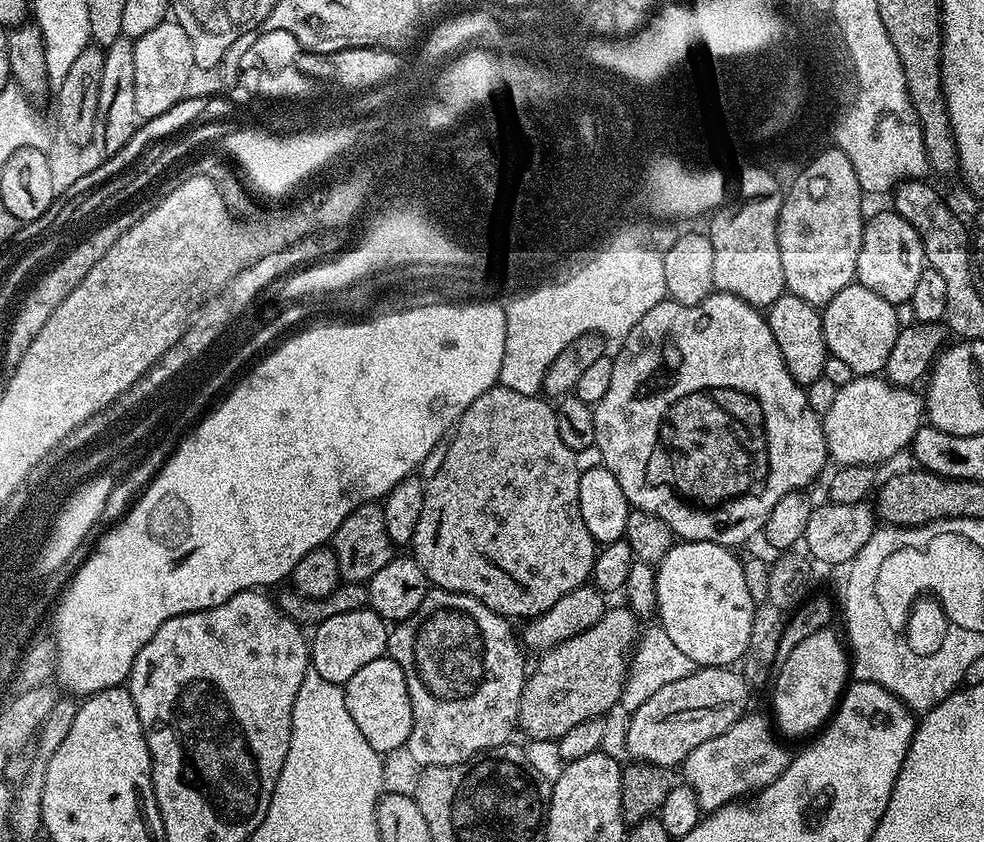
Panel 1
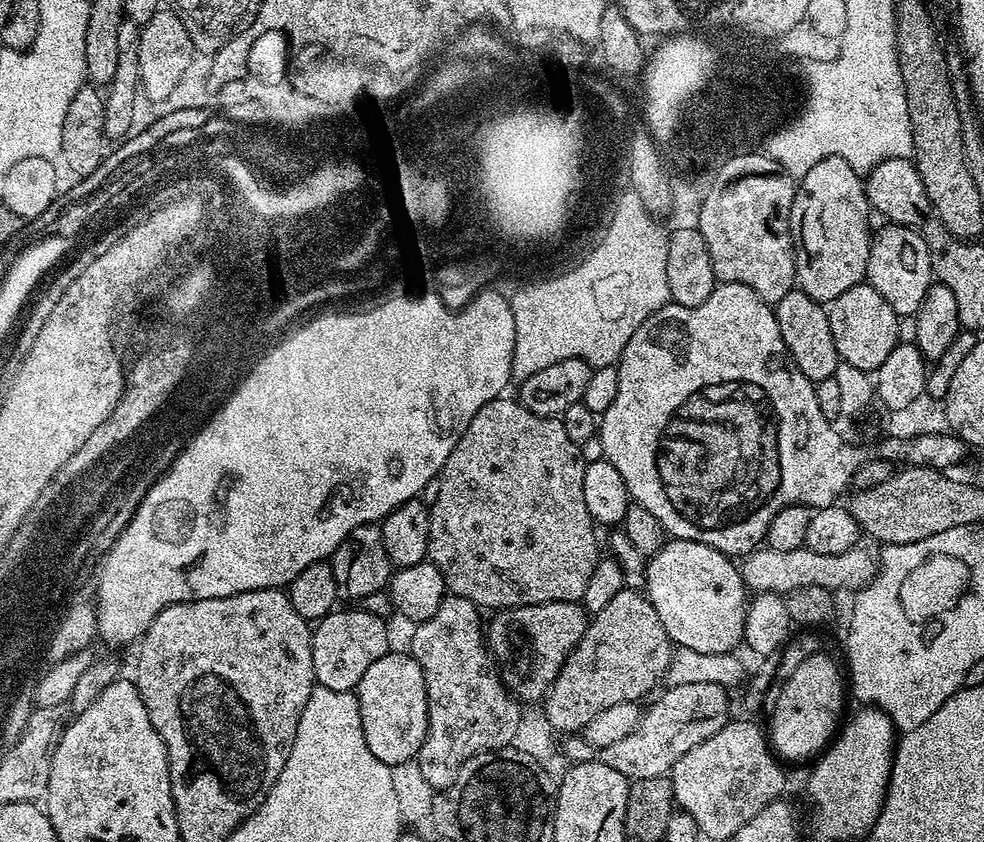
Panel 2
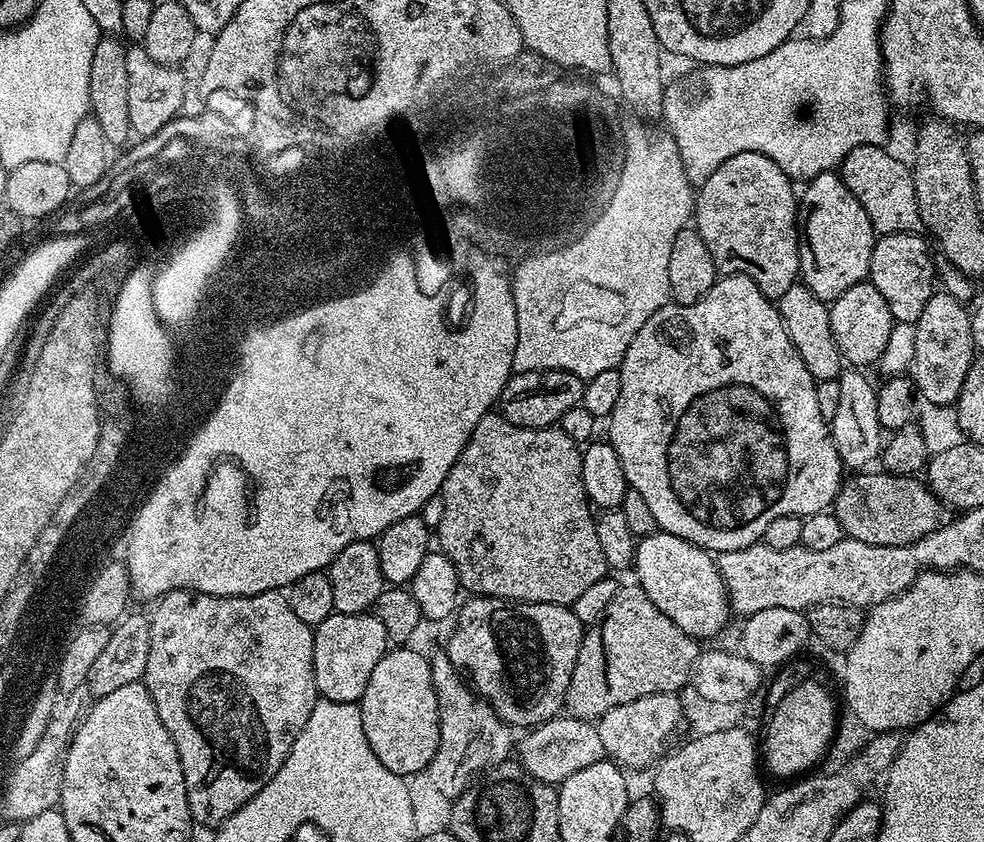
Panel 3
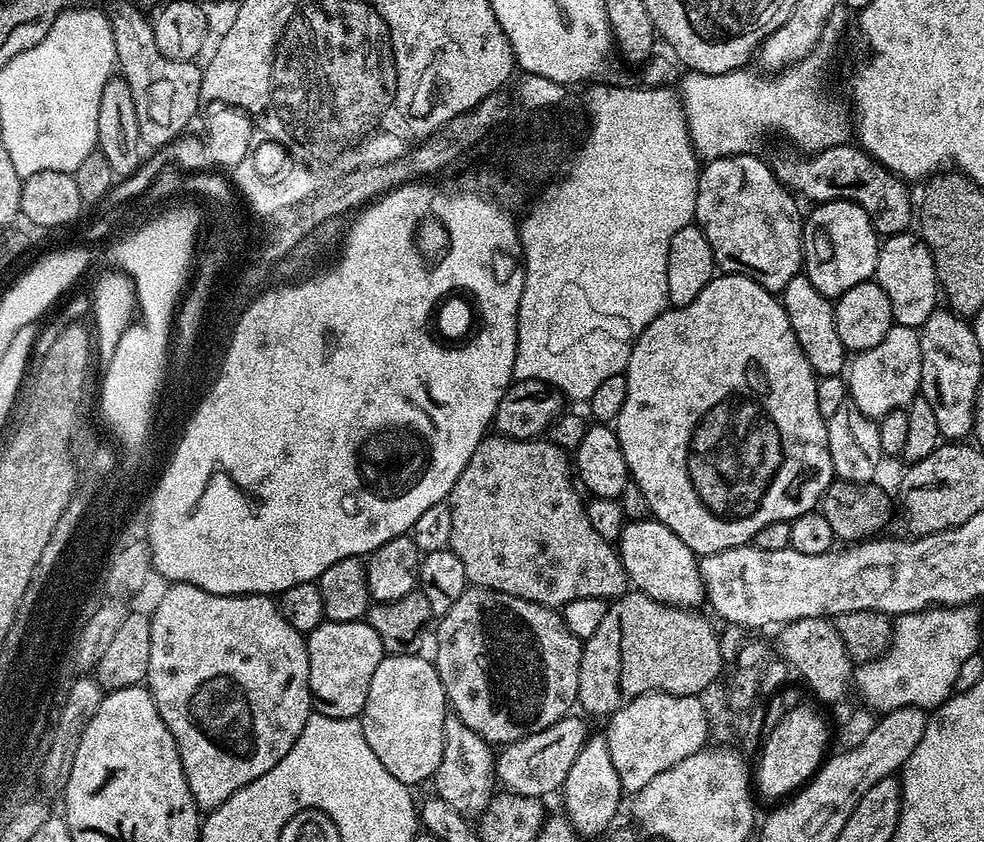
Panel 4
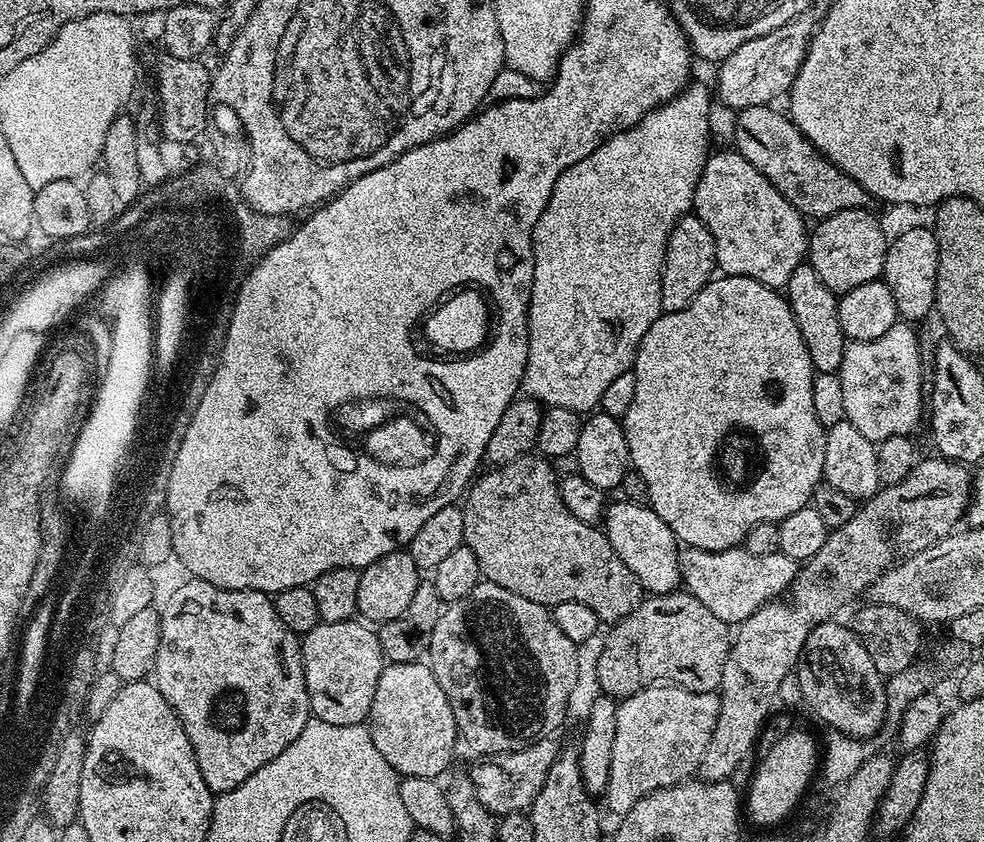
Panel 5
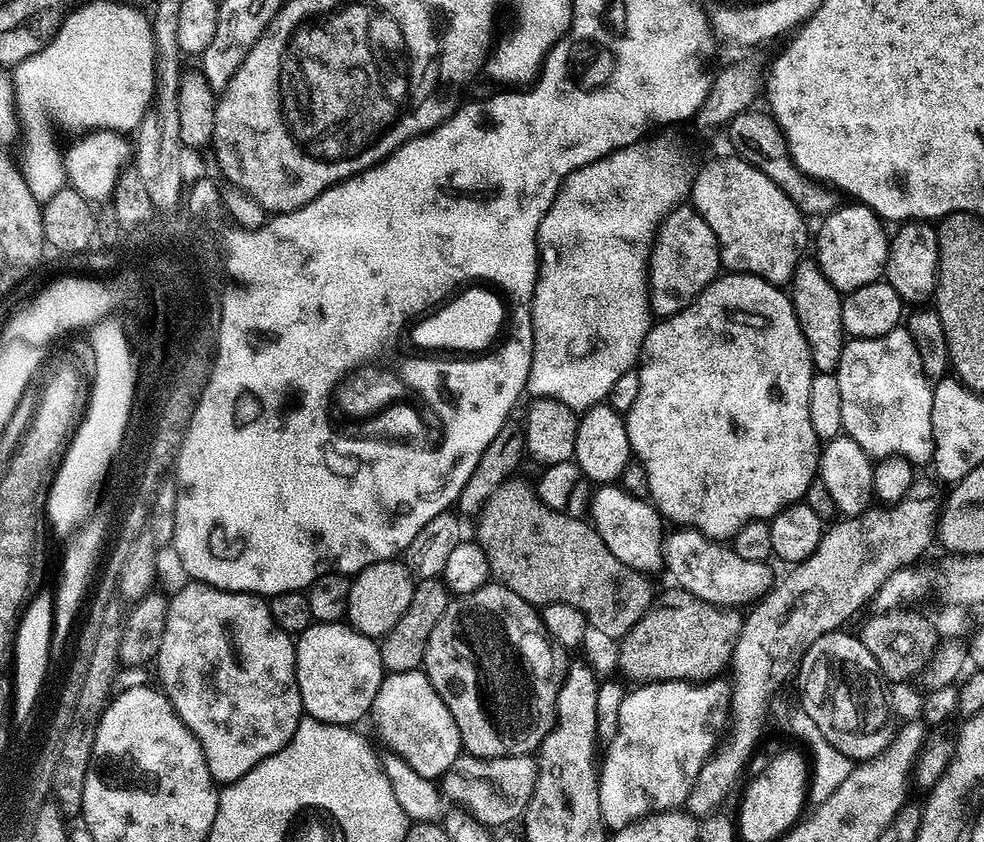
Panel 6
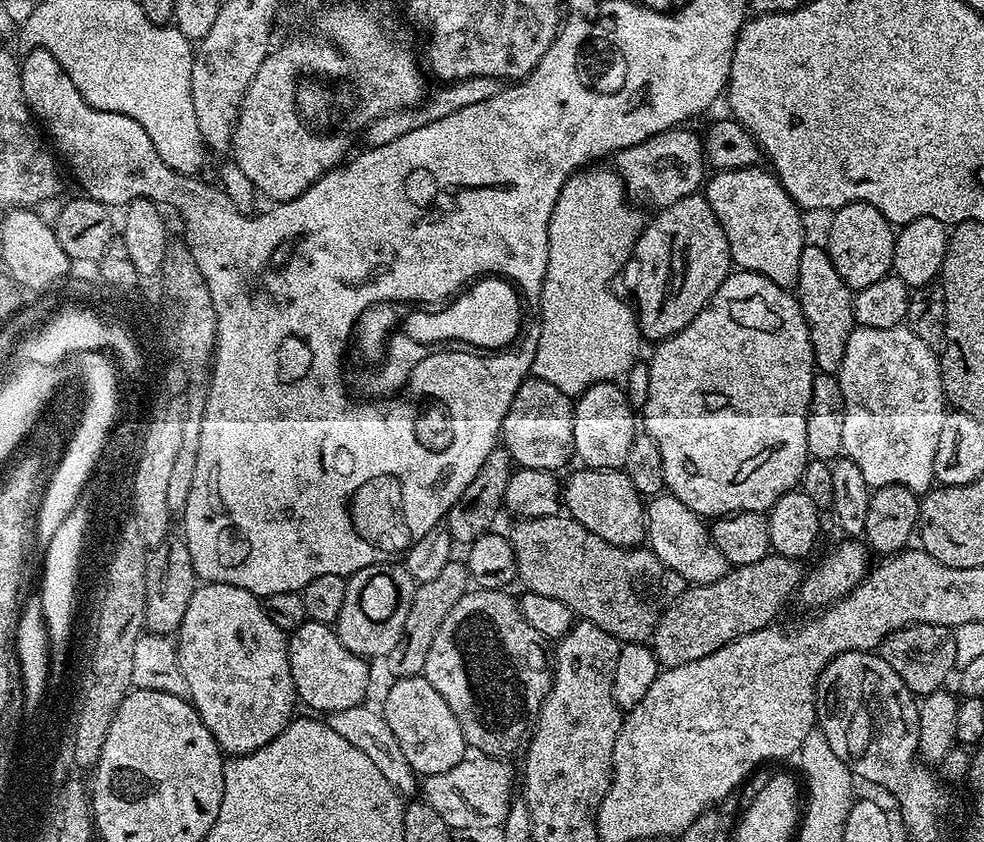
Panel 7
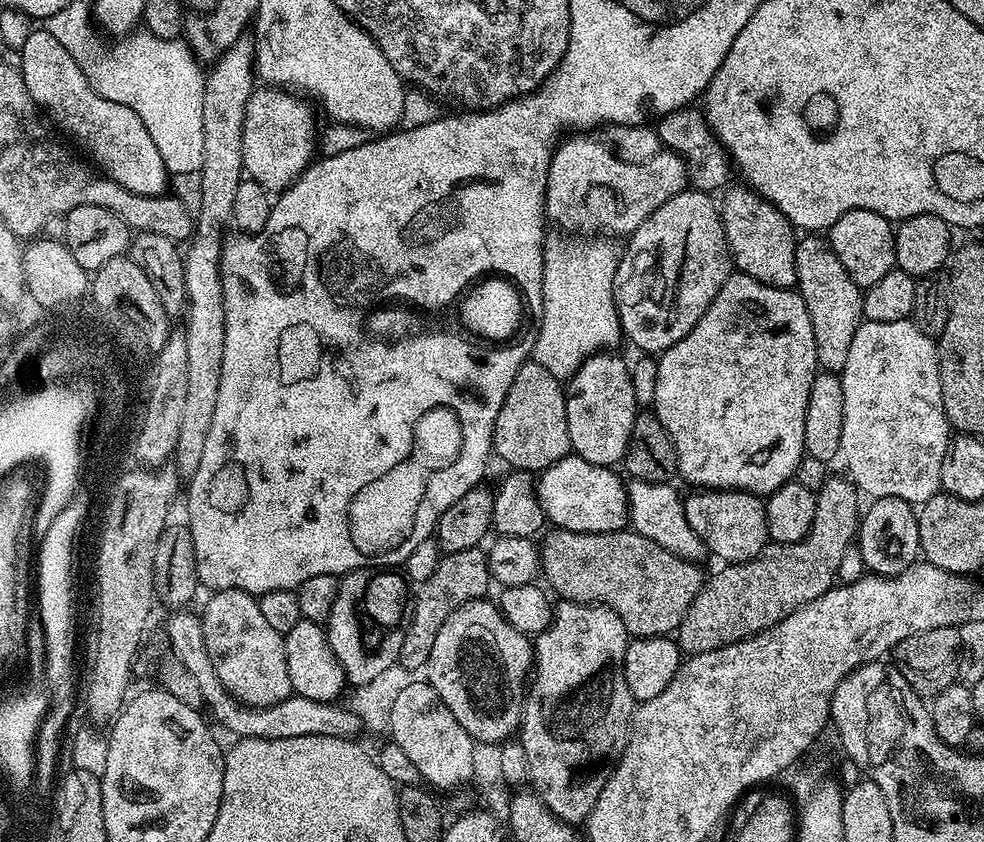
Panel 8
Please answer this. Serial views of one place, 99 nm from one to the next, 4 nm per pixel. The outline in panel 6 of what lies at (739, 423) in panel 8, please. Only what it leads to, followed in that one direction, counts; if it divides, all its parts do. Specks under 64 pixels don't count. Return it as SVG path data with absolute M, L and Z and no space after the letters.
M744 272L717 276L710 286L706 286L706 290L702 290L702 294L695 296L678 314L657 319L648 329L640 351L638 371L642 387L638 389L634 406L630 406L626 413L624 425L632 456L647 472L651 503L665 521L674 520L674 523L687 528L696 528L711 540L724 542L735 537L737 530L751 520L771 521L784 508L805 499L809 486L818 476L822 444L814 434L814 426L810 426L810 382L814 375L810 346L802 334L802 326L798 326L789 293L783 287L757 276L747 276Z

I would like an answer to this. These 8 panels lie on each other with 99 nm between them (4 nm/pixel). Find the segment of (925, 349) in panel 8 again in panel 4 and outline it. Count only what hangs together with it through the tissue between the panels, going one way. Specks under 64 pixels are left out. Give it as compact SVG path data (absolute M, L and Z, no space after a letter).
M893 323L892 328L870 350L855 353L846 368L846 383L851 402L872 421L891 412L907 409L920 390L922 378L922 346L919 331L910 326Z

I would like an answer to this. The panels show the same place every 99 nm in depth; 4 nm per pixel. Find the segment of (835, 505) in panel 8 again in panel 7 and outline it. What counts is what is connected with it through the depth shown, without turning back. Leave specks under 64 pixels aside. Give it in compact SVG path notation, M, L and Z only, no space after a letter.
M770 554L762 558L762 562L750 562L733 567L718 582L713 584L697 584L685 587L684 593L662 614L658 626L652 631L650 647L657 660L664 668L682 666L690 662L698 662L698 658L706 658L706 654L714 654L722 646L750 634L754 630L762 630L773 623L772 620L784 608L788 599L797 595L801 580L806 572L801 561L791 560L785 556Z

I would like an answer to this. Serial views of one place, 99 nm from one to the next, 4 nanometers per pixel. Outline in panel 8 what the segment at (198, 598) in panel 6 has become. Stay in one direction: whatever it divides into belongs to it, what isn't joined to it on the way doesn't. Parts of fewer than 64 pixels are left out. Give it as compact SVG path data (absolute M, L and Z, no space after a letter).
M221 588L209 596L212 597L209 598L204 612L202 611L200 625L206 638L206 650L222 686L226 686L226 690L235 700L250 704L253 708L266 708L293 695L290 670L286 670L284 637L281 632L266 623L262 610L258 610L257 597L253 593L242 591L241 588Z

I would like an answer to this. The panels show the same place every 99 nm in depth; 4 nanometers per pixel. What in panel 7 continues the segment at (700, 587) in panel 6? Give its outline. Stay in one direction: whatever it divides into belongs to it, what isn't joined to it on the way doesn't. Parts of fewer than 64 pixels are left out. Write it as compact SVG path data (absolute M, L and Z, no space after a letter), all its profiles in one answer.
M671 494L653 496L647 501L646 544L661 562L670 566L670 570L674 570L685 582L692 586L718 582L718 578L722 578L730 570L729 562L722 554L722 550L718 550L718 546L714 546L709 525L705 523L701 516L694 514L694 510L682 506L682 502L678 502L678 498L674 498Z

